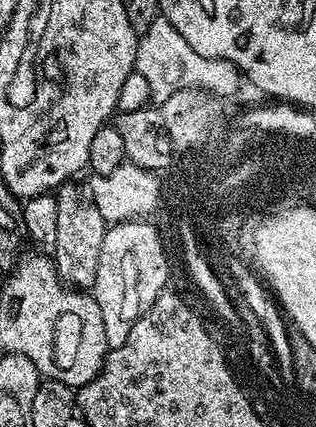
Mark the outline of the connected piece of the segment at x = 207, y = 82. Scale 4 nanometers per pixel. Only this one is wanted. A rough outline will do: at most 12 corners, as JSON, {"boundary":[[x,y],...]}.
{"boundary":[[161,16],[140,35],[134,69],[155,103],[181,90],[230,98],[233,62],[200,56]]}

